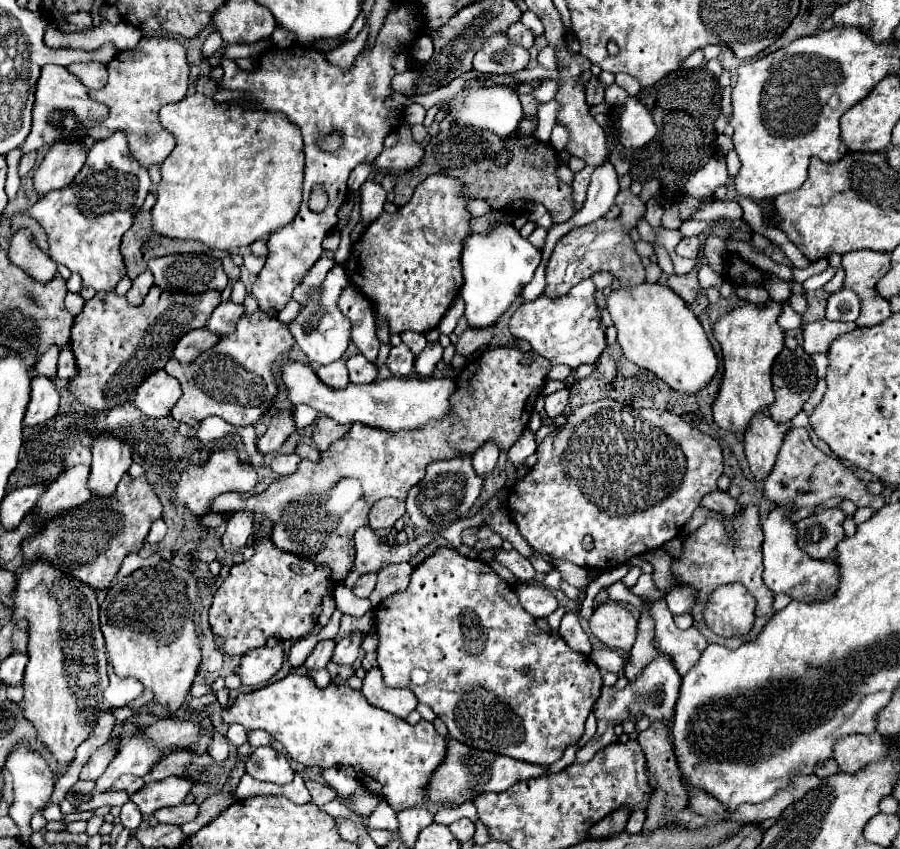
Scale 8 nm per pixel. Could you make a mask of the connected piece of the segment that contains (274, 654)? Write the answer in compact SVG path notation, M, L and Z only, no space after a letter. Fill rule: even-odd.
M281 644L275 648L263 646L263 648L249 650L241 658L241 670L239 670L241 682L245 686L259 686L259 684L269 682L273 674L281 668L283 658L285 658L285 652Z

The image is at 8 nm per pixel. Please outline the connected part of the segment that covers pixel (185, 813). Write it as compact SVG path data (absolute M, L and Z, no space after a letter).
M179 804L173 808L161 808L157 810L153 816L161 822L161 824L185 824L189 820L193 820L197 816L197 804Z

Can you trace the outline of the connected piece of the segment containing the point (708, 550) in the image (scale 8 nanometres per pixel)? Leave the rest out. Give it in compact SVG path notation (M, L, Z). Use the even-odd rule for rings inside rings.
M749 506L745 512L741 512L733 518L723 518L719 514L713 514L701 528L697 528L687 538L687 542L683 544L683 556L673 562L673 572L677 576L681 576L681 584L697 586L697 590L699 590L699 600L695 604L697 608L693 610L693 620L695 620L697 628L701 628L701 622L705 622L703 608L709 602L711 592L715 592L719 586L733 584L733 582L745 586L757 600L755 622L753 622L751 632L745 636L733 636L733 638L741 638L743 642L753 640L761 632L765 622L773 616L773 608L771 608L773 592L761 580L761 574L763 574L761 542L763 542L763 532L759 526L759 508L757 506ZM725 522L733 522L733 528L727 530Z

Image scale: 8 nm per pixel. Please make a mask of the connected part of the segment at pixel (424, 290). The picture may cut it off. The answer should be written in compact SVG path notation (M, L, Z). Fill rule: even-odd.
M429 176L419 184L409 204L395 214L383 212L353 244L345 268L347 278L371 300L377 322L387 322L391 334L407 330L423 334L437 328L461 292L461 250L473 220L463 188L457 178Z

